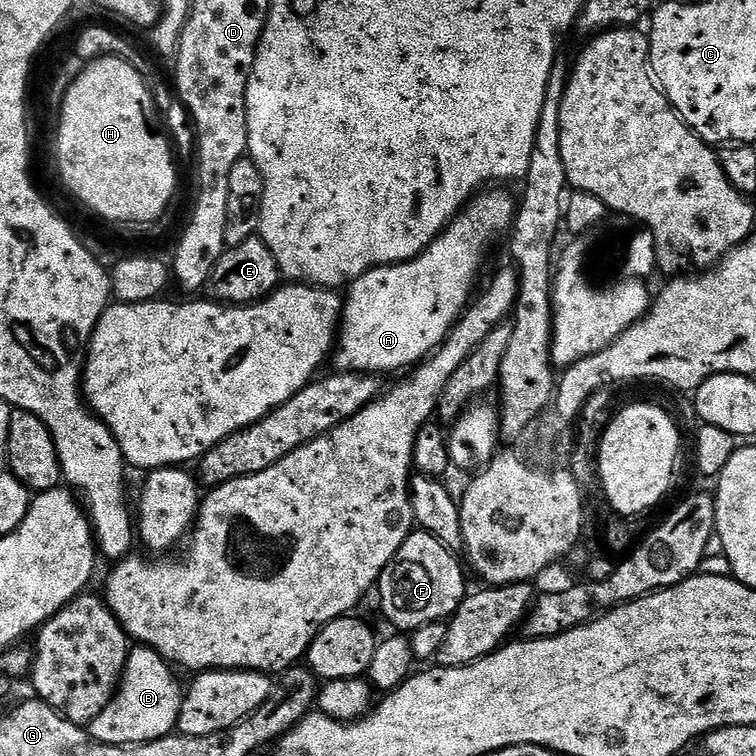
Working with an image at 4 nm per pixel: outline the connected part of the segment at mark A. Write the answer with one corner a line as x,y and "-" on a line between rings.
492,186
480,190
456,213
443,232
439,232
412,260
401,264
384,264
381,268
372,268
357,280
351,281
342,300
342,323
338,329
338,339
334,345
335,367
342,372
361,374
385,374
396,372
399,368
411,369
425,358
433,355
443,344
453,324
460,319
465,308
473,299
472,287
476,284
476,275
480,272
480,263
484,255
492,248
499,236
507,237
512,230
518,207
514,196
503,192
503,187

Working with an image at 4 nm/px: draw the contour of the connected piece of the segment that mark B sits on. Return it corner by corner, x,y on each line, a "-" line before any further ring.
136,646
128,653
124,674
112,701
87,725
88,732
98,742
107,744
145,744
177,731
182,684
176,681
173,665
152,648

